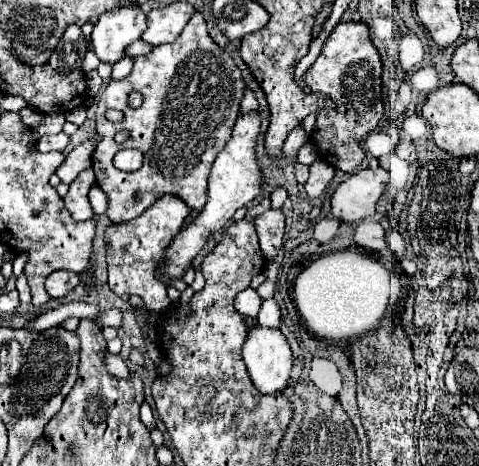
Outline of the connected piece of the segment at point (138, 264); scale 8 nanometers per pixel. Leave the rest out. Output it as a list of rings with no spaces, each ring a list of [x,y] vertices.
[[[170,193],[160,197],[134,221],[124,221],[122,225],[110,225],[106,229],[106,263],[108,263],[108,285],[116,295],[138,295],[144,301],[148,311],[164,311],[170,305],[166,295],[166,285],[162,285],[154,277],[154,269],[158,267],[158,257],[170,247],[180,225],[190,215],[190,207]]]

